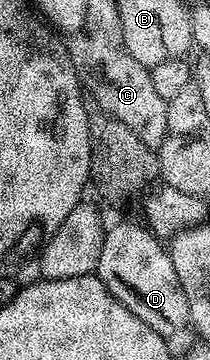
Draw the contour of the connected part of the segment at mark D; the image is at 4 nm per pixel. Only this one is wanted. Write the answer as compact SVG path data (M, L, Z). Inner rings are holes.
M115 225L112 229L110 226L104 232L95 273L116 299L126 309L133 311L137 319L141 319L141 323L153 327L153 331L171 335L174 329L188 324L187 300L173 271L171 254L164 242L150 229L139 225Z

